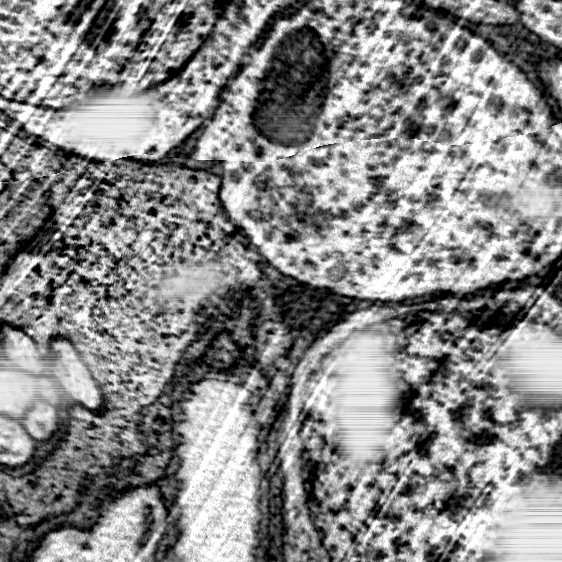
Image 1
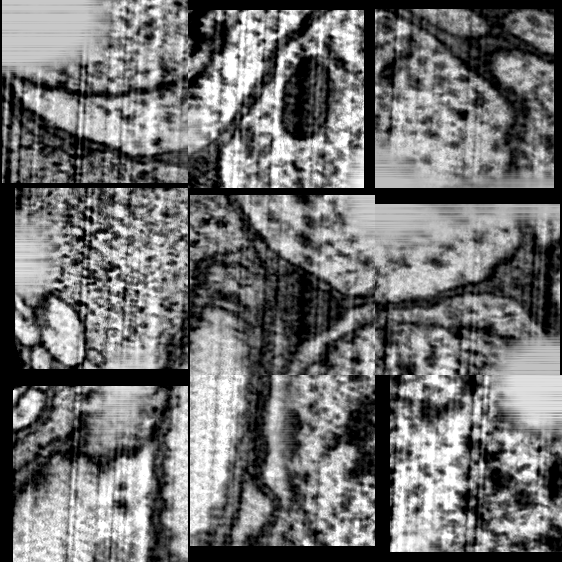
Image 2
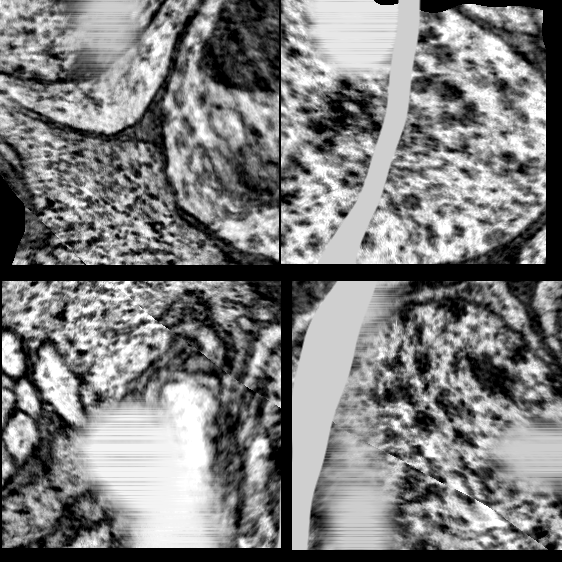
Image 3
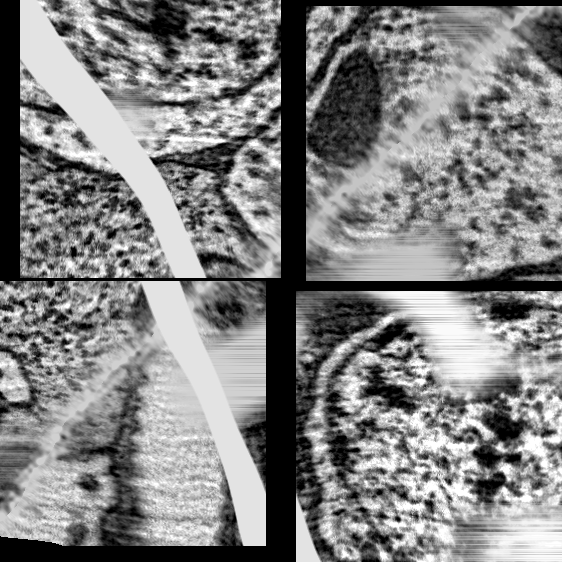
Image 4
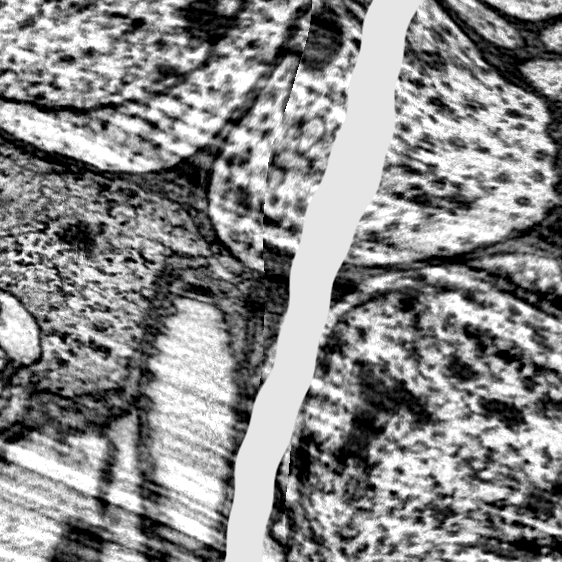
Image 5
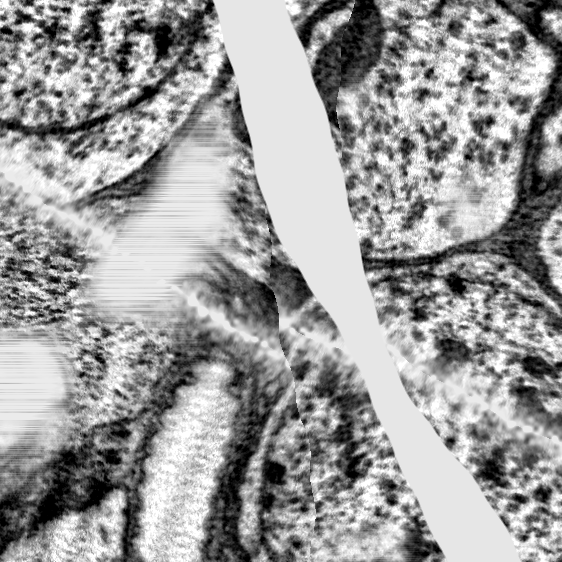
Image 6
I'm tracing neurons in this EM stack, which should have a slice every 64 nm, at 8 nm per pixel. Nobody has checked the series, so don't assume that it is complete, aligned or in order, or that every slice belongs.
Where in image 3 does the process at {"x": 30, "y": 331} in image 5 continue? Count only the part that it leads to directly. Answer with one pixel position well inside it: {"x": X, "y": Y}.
{"x": 57, "y": 386}

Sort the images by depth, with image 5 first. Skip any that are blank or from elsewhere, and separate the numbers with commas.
5, 2, 6, 4, 1, 3

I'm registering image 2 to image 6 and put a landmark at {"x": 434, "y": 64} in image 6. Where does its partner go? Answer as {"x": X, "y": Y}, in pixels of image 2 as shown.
{"x": 394, "y": 117}

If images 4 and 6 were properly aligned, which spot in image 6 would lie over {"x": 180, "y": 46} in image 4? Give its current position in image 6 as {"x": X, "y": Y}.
{"x": 105, "y": 45}

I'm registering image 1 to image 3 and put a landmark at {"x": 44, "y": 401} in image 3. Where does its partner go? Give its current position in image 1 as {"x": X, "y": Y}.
{"x": 73, "y": 402}

